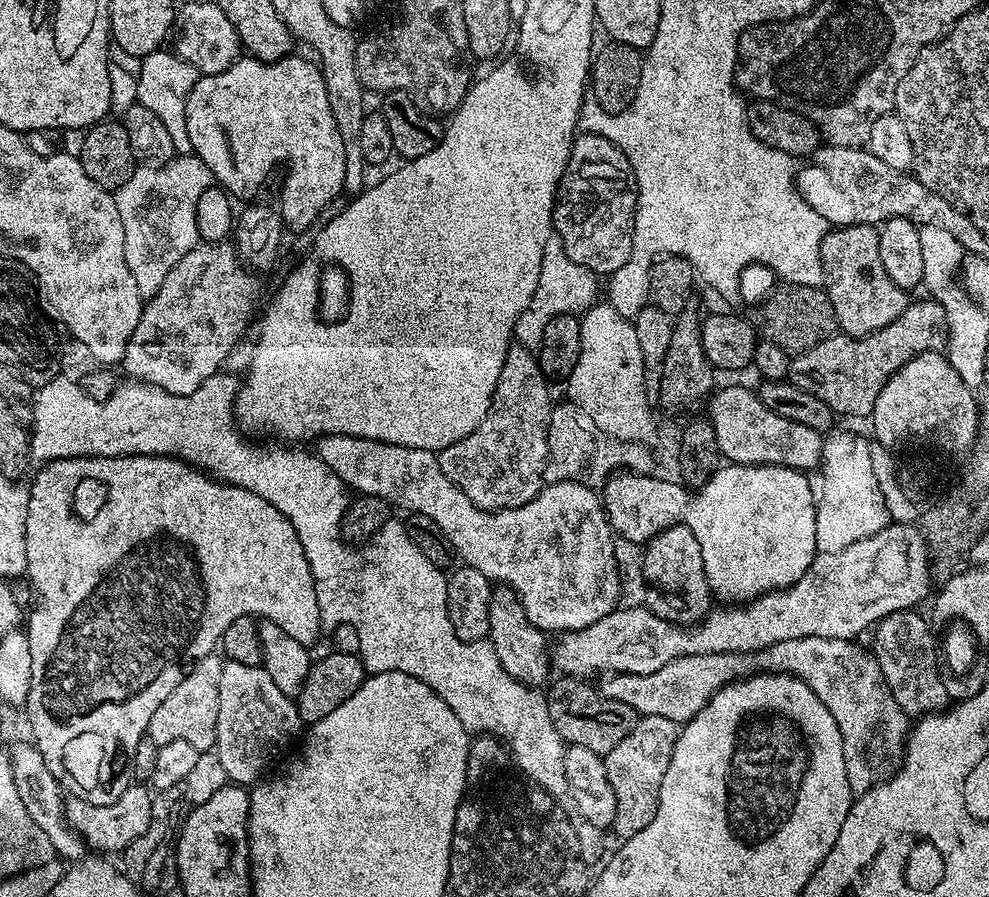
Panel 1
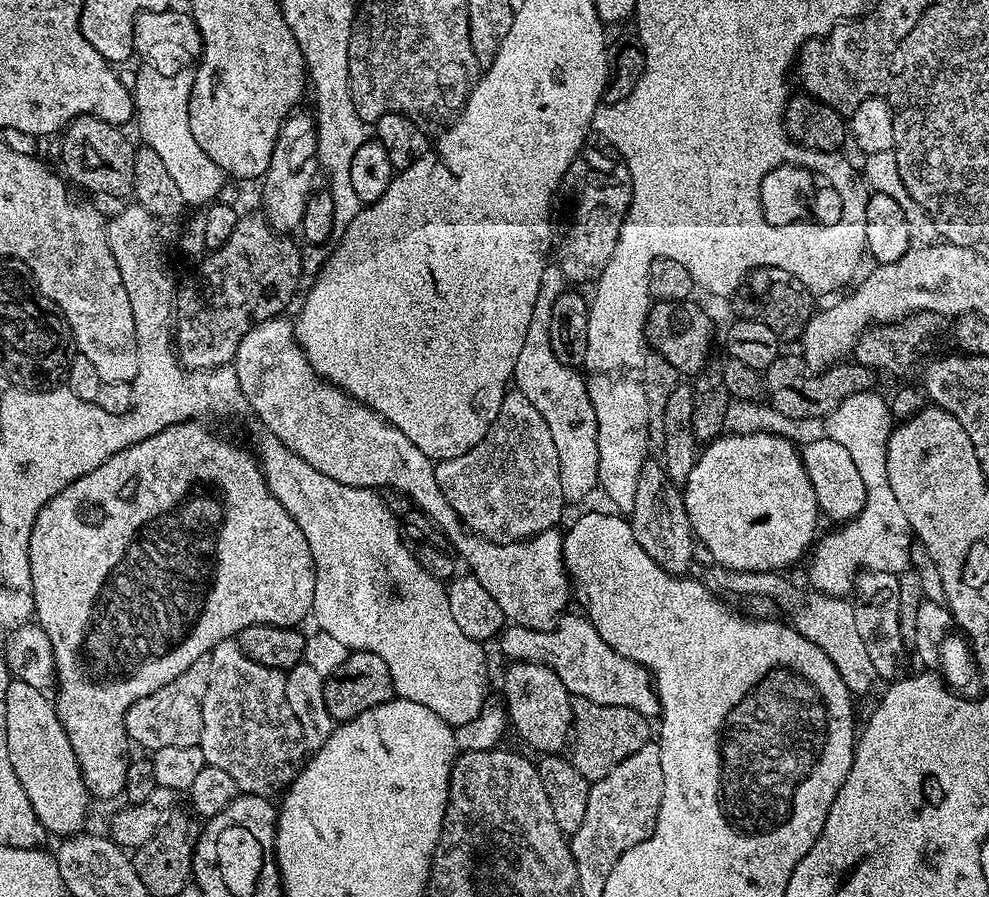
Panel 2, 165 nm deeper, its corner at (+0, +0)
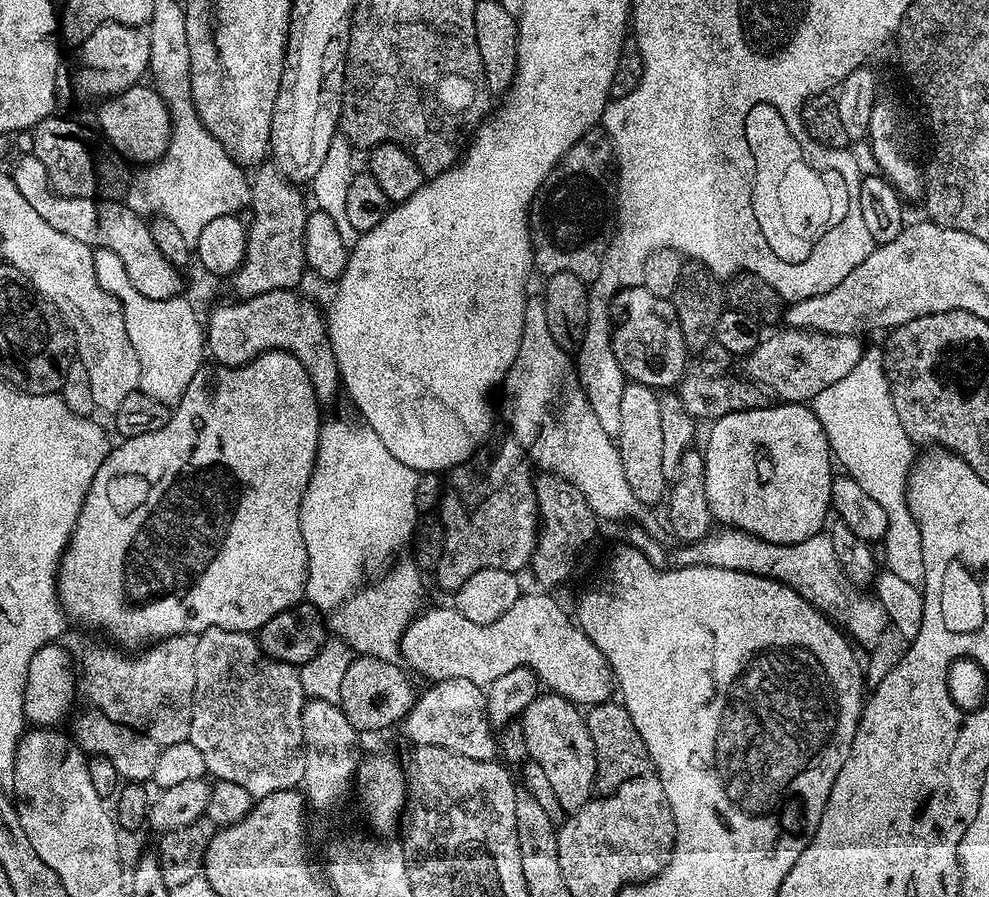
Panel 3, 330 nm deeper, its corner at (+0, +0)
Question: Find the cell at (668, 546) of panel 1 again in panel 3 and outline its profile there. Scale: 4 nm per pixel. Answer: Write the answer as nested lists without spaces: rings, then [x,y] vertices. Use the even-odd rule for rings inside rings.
[[[625,383],[622,390],[622,403],[618,434],[615,436],[616,447],[620,450],[622,458],[622,470],[626,470],[626,482],[630,482],[630,490],[634,492],[634,498],[638,502],[655,506],[663,501],[666,496],[666,477],[662,470],[662,416],[658,414],[657,389],[645,384]]]

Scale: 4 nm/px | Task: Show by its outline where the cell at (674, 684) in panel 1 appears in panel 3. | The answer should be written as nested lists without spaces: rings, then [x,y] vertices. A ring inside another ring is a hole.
[[[525,591],[502,618],[489,624],[470,622],[454,606],[425,607],[408,623],[400,639],[403,663],[410,664],[430,682],[466,678],[481,686],[491,686],[510,670],[529,668],[545,689],[565,696],[577,706],[605,703],[614,692],[608,659],[590,642],[575,619],[564,613],[552,594],[540,592]]]

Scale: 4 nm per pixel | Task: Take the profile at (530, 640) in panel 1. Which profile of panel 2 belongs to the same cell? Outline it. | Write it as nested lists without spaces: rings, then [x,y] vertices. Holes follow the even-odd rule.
[[[517,660],[504,672],[506,716],[516,732],[539,754],[560,754],[569,747],[572,735],[572,696],[562,686],[562,678],[547,664]]]

